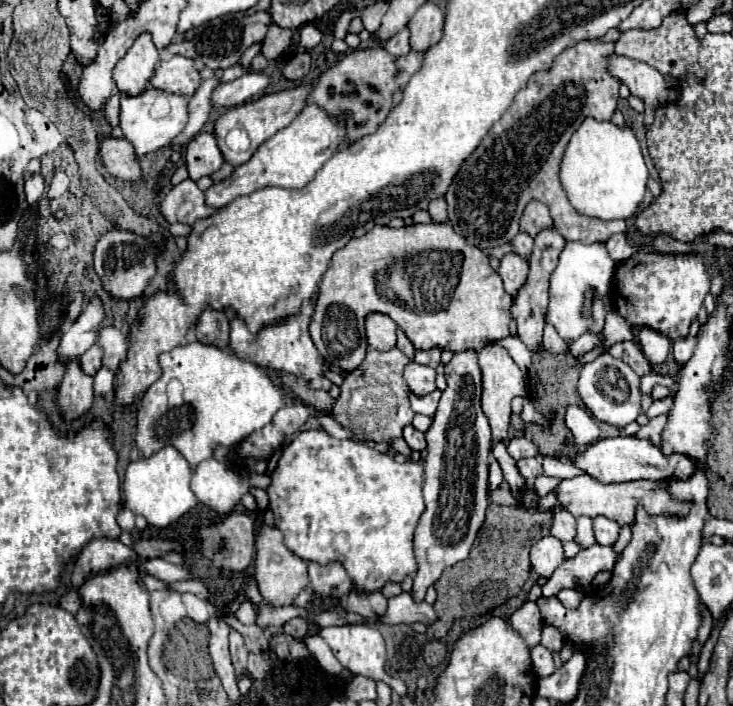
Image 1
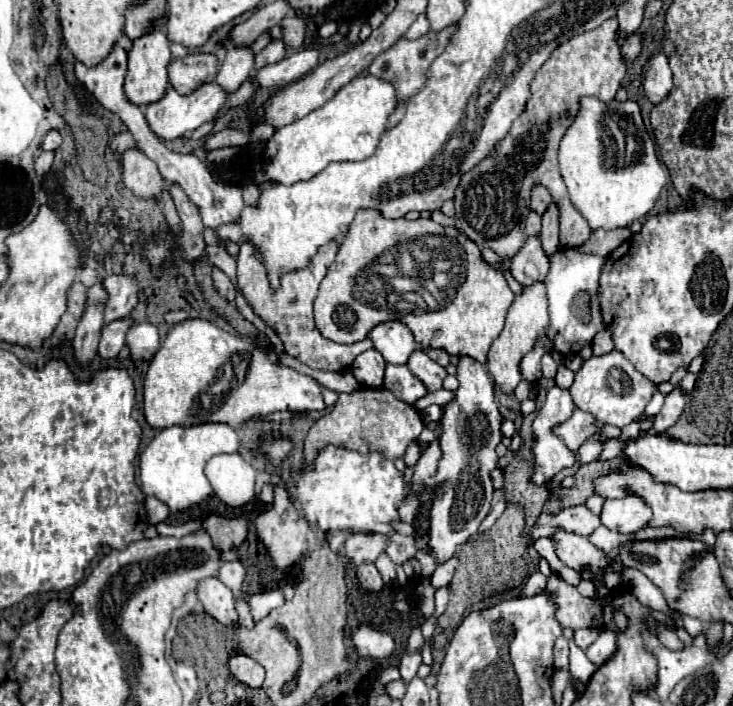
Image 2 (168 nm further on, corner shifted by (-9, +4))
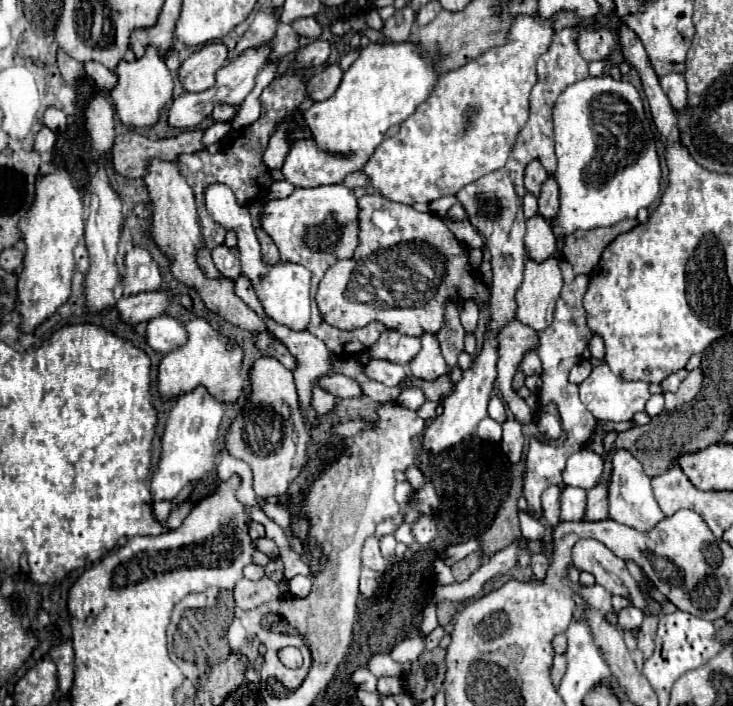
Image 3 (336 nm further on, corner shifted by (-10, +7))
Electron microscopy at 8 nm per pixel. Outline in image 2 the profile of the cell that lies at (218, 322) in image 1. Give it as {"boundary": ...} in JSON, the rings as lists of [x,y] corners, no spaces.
{"boundary":[[[213,268],[213,286],[215,286],[217,294],[223,296],[225,300],[235,300],[237,292],[235,292],[233,282],[221,270],[217,270],[217,268]]]}

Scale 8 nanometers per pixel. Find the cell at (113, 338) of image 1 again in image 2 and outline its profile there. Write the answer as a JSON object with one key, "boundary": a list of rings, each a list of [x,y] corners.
{"boundary":[[[141,322],[129,328],[127,332],[127,348],[133,360],[151,360],[159,350],[159,334],[151,322]]]}

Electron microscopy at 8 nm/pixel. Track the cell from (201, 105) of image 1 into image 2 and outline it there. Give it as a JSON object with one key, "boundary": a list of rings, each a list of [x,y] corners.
{"boundary":[[[227,48],[227,58],[223,60],[215,82],[225,94],[237,92],[237,88],[249,78],[253,70],[251,48]]]}

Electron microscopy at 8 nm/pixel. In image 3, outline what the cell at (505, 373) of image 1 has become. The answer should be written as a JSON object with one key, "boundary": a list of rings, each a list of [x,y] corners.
{"boundary":[[[550,255],[542,263],[526,259],[524,281],[516,293],[516,319],[536,331],[544,331],[552,323],[552,311],[556,299],[560,297],[560,289],[562,273],[558,255]]]}

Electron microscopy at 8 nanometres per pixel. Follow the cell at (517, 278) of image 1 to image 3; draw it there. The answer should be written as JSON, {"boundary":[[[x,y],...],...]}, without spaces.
{"boundary":[[[534,215],[526,221],[526,249],[528,257],[534,261],[544,261],[556,253],[556,237],[548,221],[540,215]]]}

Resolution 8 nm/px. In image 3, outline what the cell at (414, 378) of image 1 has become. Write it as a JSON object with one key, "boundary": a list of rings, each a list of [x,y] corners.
{"boundary":[[[422,333],[420,341],[422,341],[422,349],[410,361],[408,365],[410,371],[420,379],[438,377],[440,373],[448,373],[448,365],[444,365],[444,357],[440,353],[438,337],[434,333]]]}

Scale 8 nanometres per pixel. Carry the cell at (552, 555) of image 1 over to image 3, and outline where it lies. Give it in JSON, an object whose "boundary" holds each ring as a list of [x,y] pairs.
{"boundary":[[[578,539],[572,547],[572,561],[580,571],[590,571],[596,583],[604,585],[612,595],[624,595],[632,599],[632,605],[648,611],[644,605],[644,595],[636,579],[628,573],[626,563],[618,559],[604,543],[596,539]]]}

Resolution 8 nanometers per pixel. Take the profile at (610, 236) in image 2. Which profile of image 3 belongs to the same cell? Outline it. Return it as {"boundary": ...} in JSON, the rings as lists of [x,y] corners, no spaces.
{"boundary":[[[624,219],[612,227],[598,227],[590,231],[574,231],[564,239],[562,255],[574,267],[576,275],[592,273],[598,265],[602,251],[612,243],[618,235],[630,231],[638,225],[638,219]]]}

